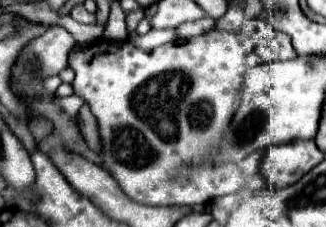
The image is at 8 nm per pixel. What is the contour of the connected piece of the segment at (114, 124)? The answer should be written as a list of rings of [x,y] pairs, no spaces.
[[[256,17],[256,19],[244,21],[244,27],[242,27],[240,33],[228,33],[228,31],[210,29],[208,33],[202,33],[198,37],[190,37],[190,39],[176,41],[176,43],[166,43],[166,45],[160,45],[160,47],[156,47],[152,51],[144,51],[144,49],[136,47],[132,41],[128,41],[128,39],[124,39],[124,41],[94,41],[86,49],[74,47],[68,53],[68,65],[76,73],[76,79],[72,83],[74,85],[74,93],[86,99],[86,103],[90,105],[92,113],[98,119],[100,135],[102,135],[102,141],[104,141],[102,159],[104,159],[104,163],[108,167],[108,173],[118,181],[120,187],[124,187],[124,193],[132,201],[142,203],[142,205],[190,205],[192,207],[192,205],[206,205],[208,201],[212,201],[216,197],[222,197],[222,195],[228,195],[228,193],[238,193],[238,191],[246,189],[246,175],[238,169],[236,163],[228,161],[226,165],[220,163],[216,167],[216,165],[206,165],[206,157],[218,147],[218,141],[226,133],[226,129],[228,129],[228,125],[230,125],[230,121],[232,121],[232,117],[236,113],[234,99],[236,99],[236,93],[240,89],[244,73],[248,69],[256,67],[258,63],[286,61],[288,57],[296,57],[296,53],[292,53],[292,45],[288,45],[288,37],[284,37],[284,33],[276,33],[266,17]]]

